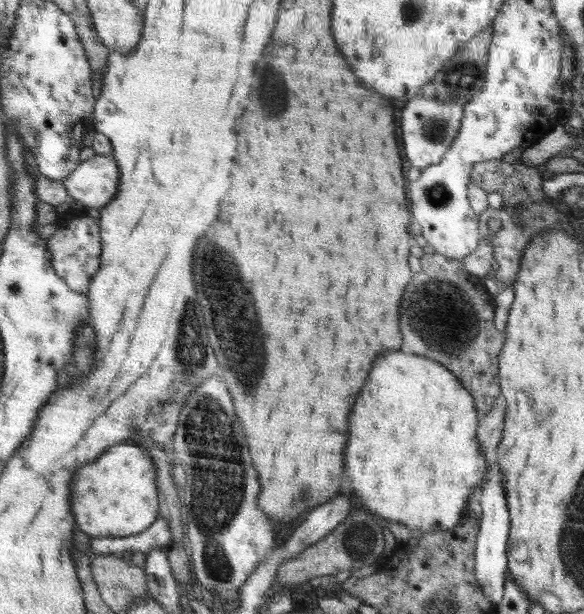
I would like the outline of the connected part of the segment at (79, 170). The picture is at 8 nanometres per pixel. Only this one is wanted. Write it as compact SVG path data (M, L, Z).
M112 154L96 155L82 161L63 183L71 200L100 210L119 192L119 166Z

